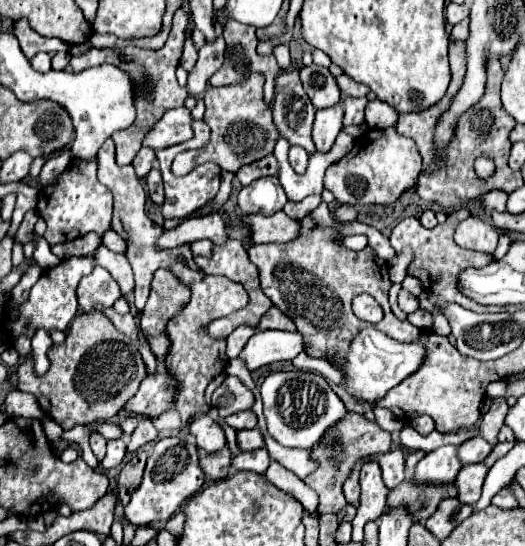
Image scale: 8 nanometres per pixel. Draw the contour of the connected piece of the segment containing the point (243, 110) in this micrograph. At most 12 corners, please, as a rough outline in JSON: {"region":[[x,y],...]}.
{"region":[[264,76],[210,88],[206,150],[178,154],[172,172],[200,162],[222,170],[268,156],[280,134],[264,104]]}

